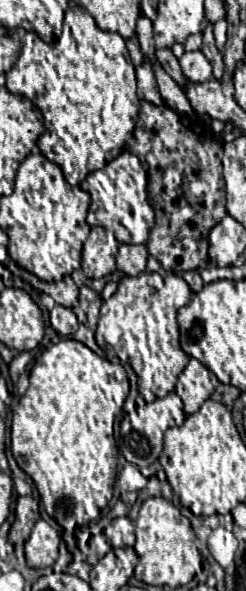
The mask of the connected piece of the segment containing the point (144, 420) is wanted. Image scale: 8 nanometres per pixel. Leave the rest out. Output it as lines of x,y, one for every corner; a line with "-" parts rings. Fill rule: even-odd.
170,392
164,398
137,408
128,417
134,430
142,428
142,434
154,434
154,438
162,442
164,432
172,426
180,426
186,414
182,410
182,400
178,398
178,394

